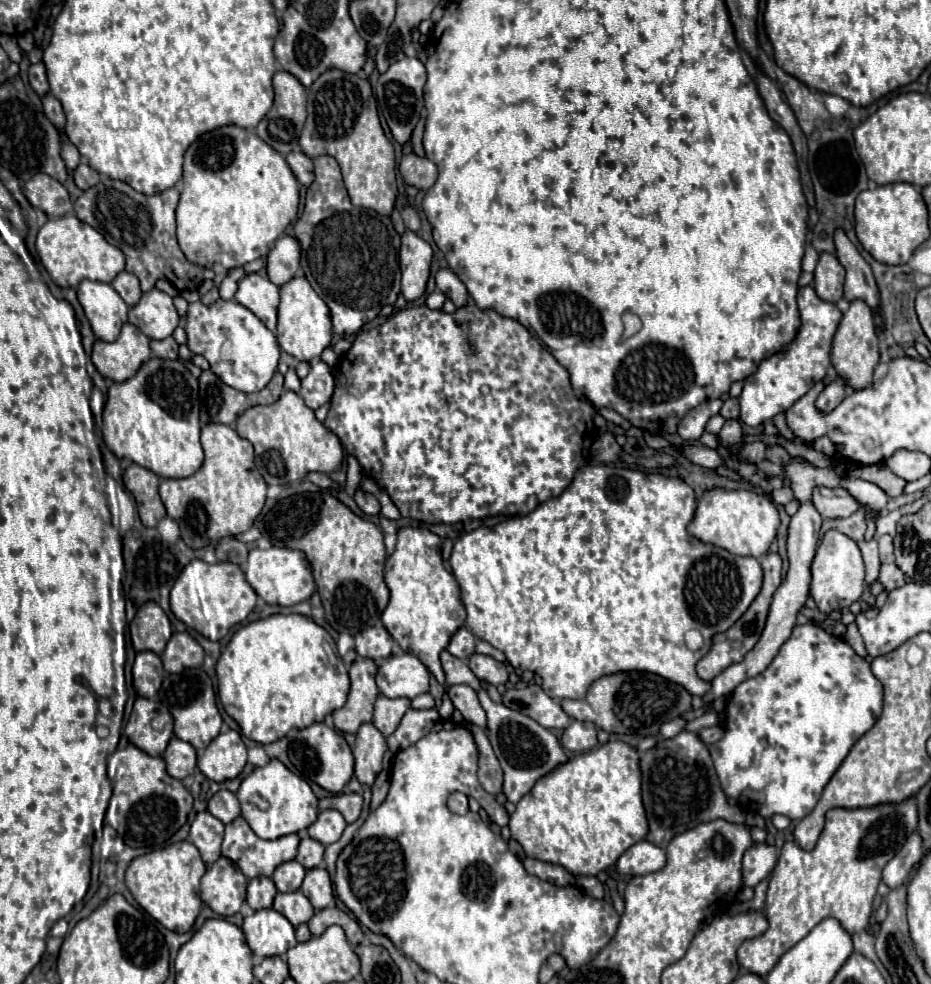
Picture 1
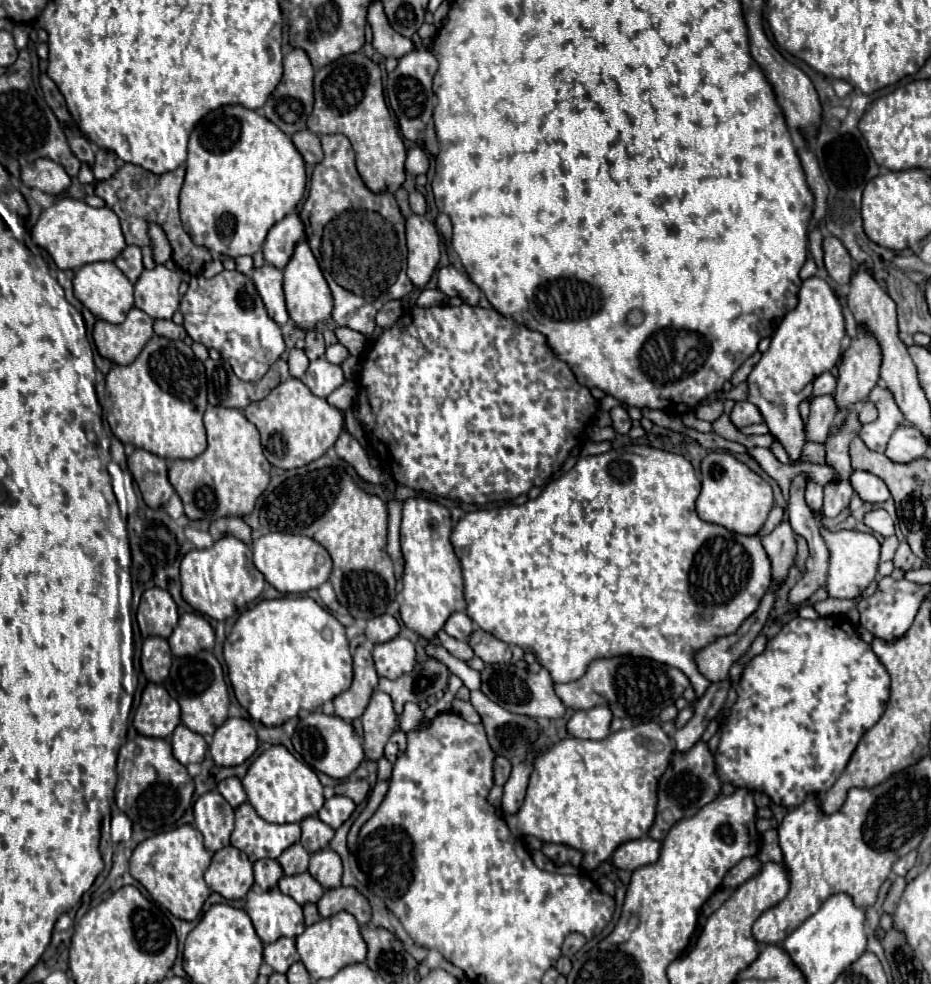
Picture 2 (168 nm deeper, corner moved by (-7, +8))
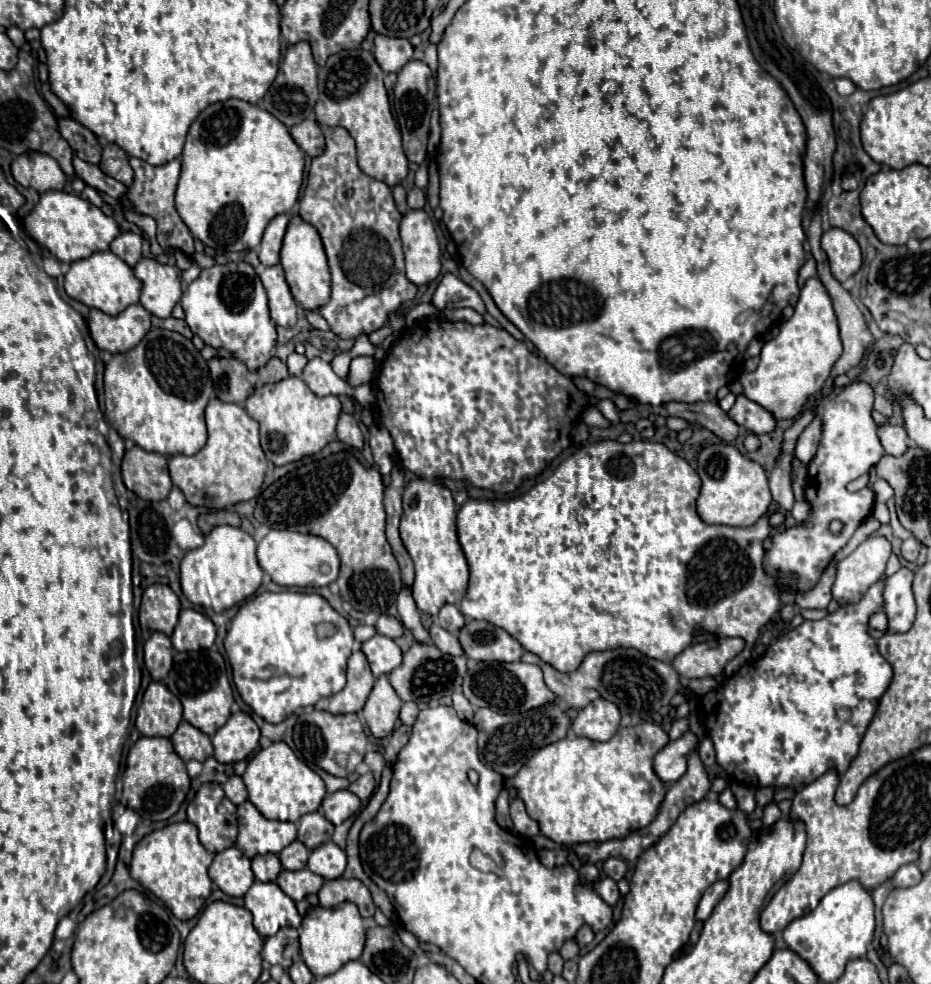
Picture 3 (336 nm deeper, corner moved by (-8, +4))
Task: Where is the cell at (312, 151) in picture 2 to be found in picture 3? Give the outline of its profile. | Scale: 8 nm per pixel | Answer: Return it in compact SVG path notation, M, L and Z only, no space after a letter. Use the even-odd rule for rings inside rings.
M304 119L302 123L294 125L290 129L290 135L300 145L300 149L310 157L316 157L324 151L324 135L320 125L314 119Z

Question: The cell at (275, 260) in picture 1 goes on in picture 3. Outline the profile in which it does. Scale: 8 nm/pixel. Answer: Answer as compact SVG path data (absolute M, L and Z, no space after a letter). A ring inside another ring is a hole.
M282 213L282 215L276 215L268 223L268 227L262 235L260 253L258 253L262 265L276 265L280 261L280 247L282 247L282 239L284 239L284 231L288 227L288 221L290 221L290 217L286 213Z

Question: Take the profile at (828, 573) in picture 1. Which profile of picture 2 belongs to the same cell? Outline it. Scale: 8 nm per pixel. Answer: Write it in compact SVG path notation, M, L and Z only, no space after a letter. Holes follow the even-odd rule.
M841 529L841 531L827 531L823 535L827 547L829 547L829 573L827 573L827 591L829 597L837 599L855 599L859 597L867 585L875 579L877 575L877 565L879 565L879 541L861 531L851 531L851 529Z

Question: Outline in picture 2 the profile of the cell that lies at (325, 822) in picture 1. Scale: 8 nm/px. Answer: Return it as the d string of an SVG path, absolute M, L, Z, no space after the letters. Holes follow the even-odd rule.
M335 795L331 799L325 801L325 805L321 807L321 811L317 813L317 817L327 823L333 829L339 829L355 811L355 803L343 795Z

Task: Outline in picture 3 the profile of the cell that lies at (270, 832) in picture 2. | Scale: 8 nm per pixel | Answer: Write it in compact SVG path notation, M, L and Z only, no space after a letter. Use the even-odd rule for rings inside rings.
M250 801L238 807L236 847L250 859L266 853L280 853L296 839L296 825L290 821L266 819Z

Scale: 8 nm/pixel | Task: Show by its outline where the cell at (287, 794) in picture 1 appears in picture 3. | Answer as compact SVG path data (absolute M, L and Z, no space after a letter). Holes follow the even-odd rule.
M272 743L266 749L260 749L248 763L244 775L244 785L248 789L248 799L266 819L280 819L296 823L300 815L312 813L320 807L326 787L318 773L314 773L304 761L300 761L286 743Z

